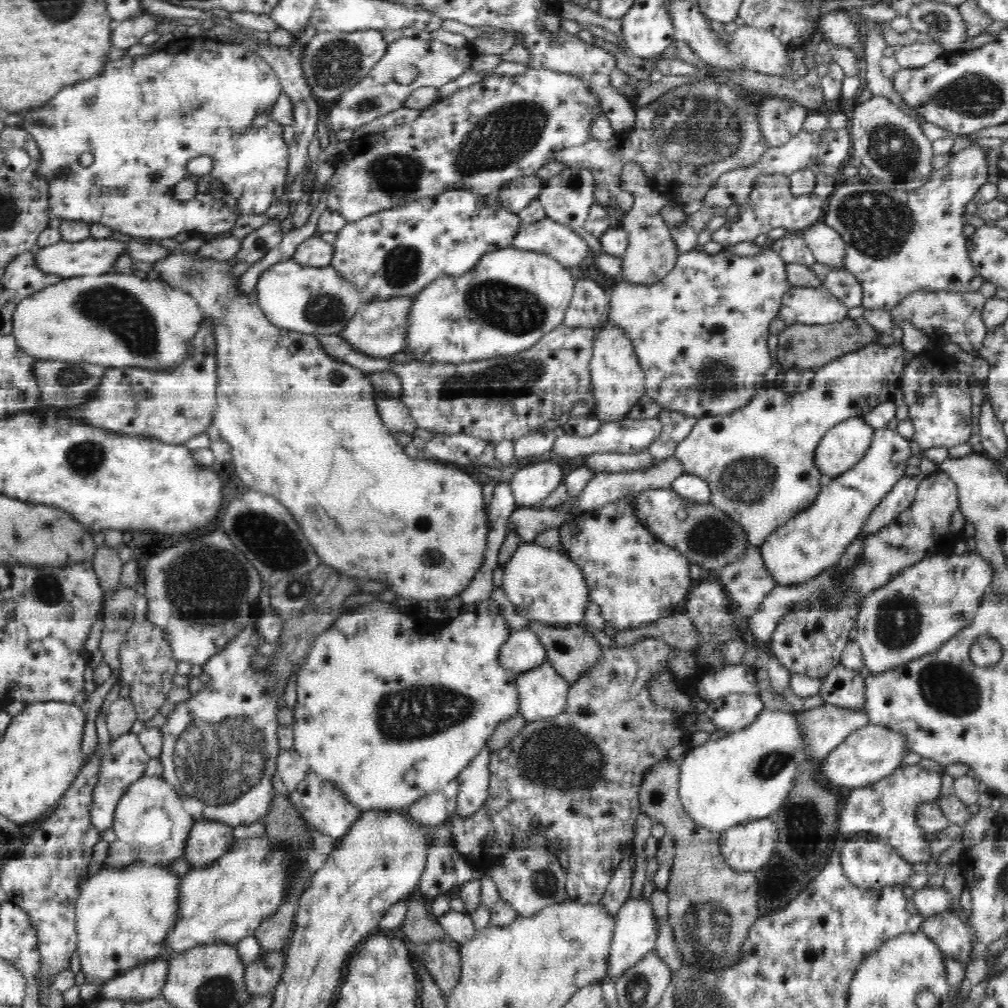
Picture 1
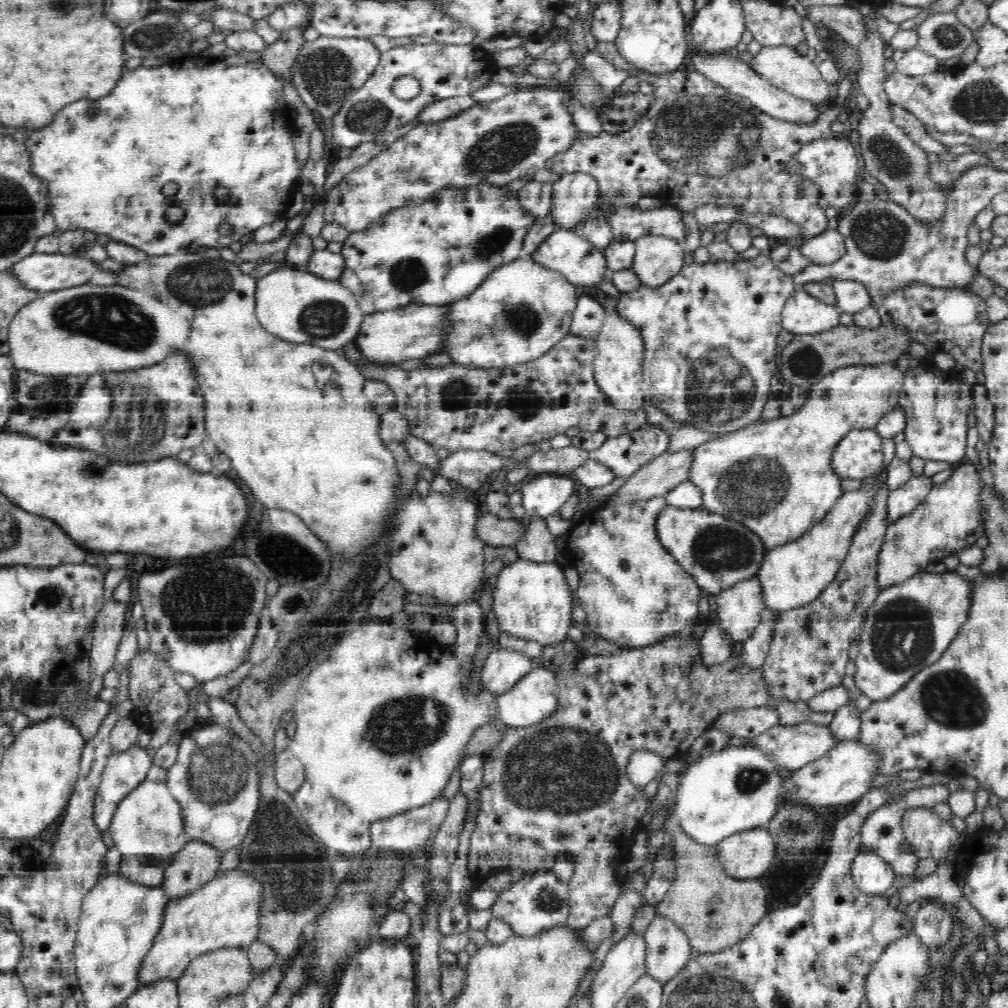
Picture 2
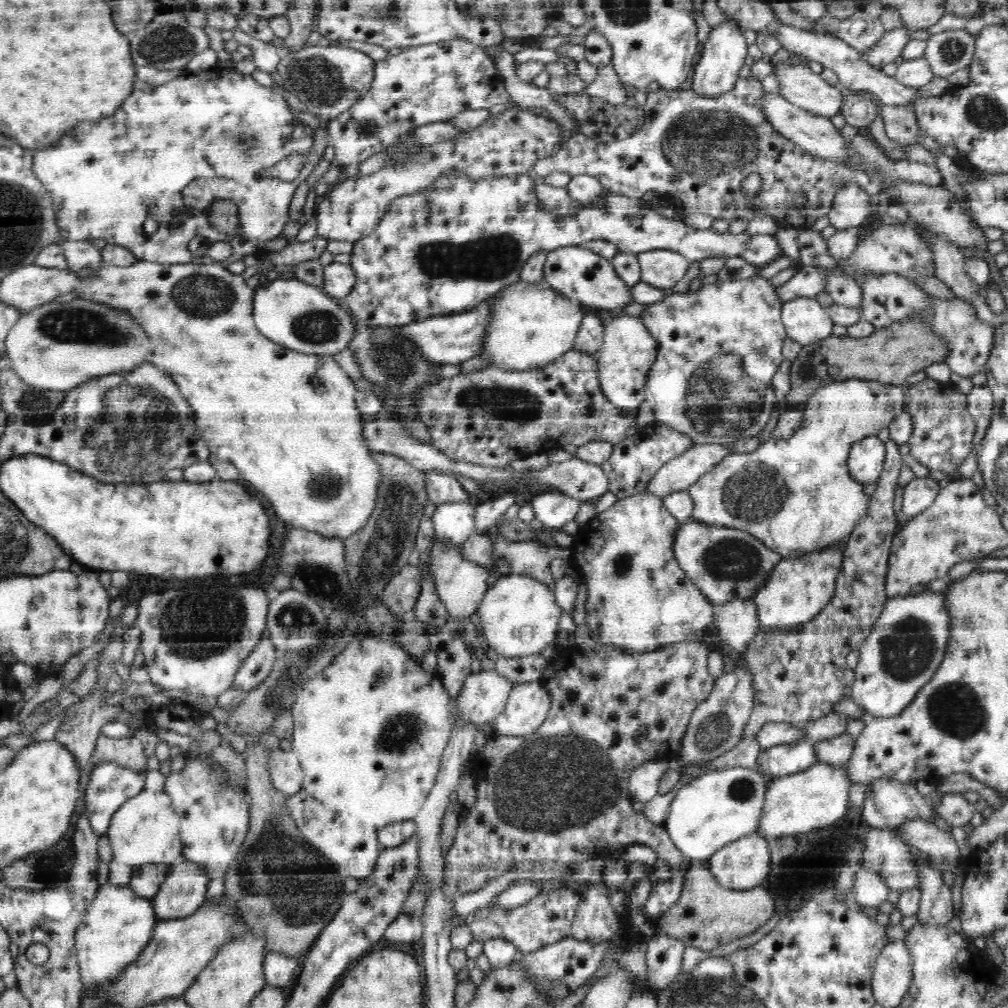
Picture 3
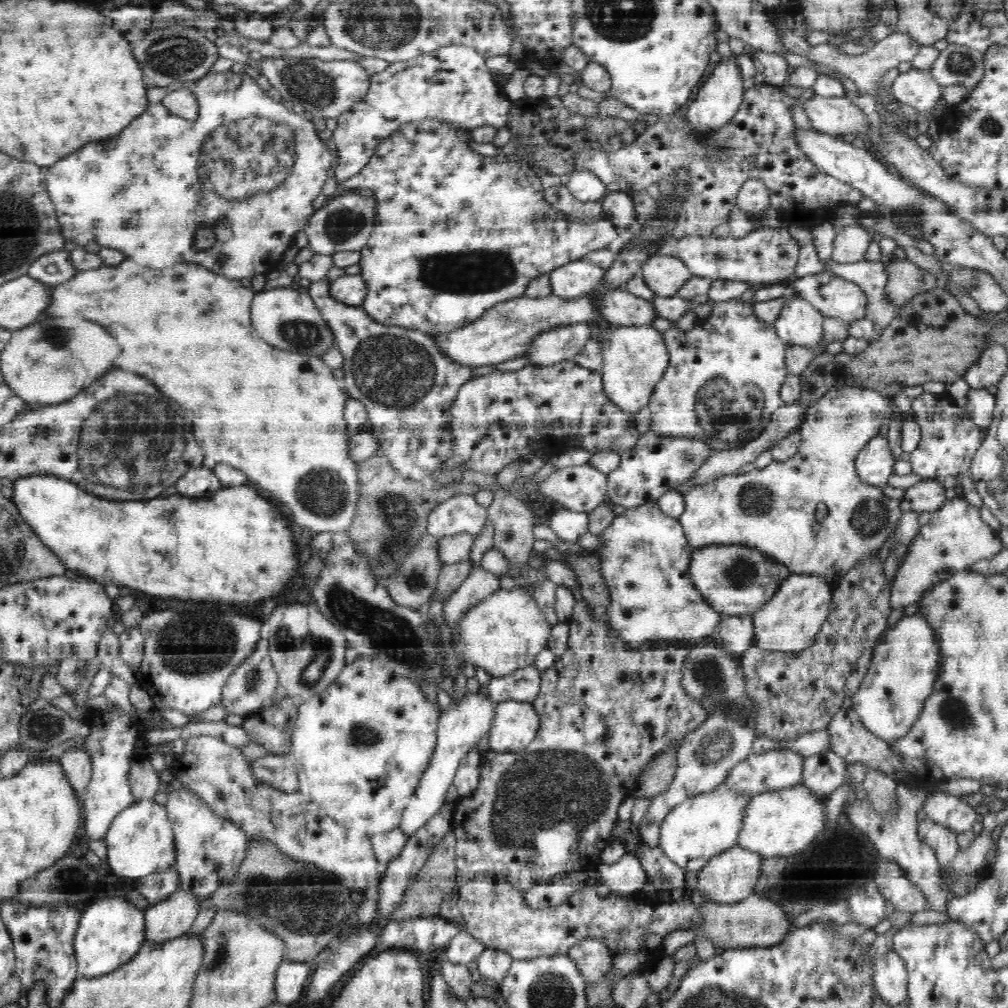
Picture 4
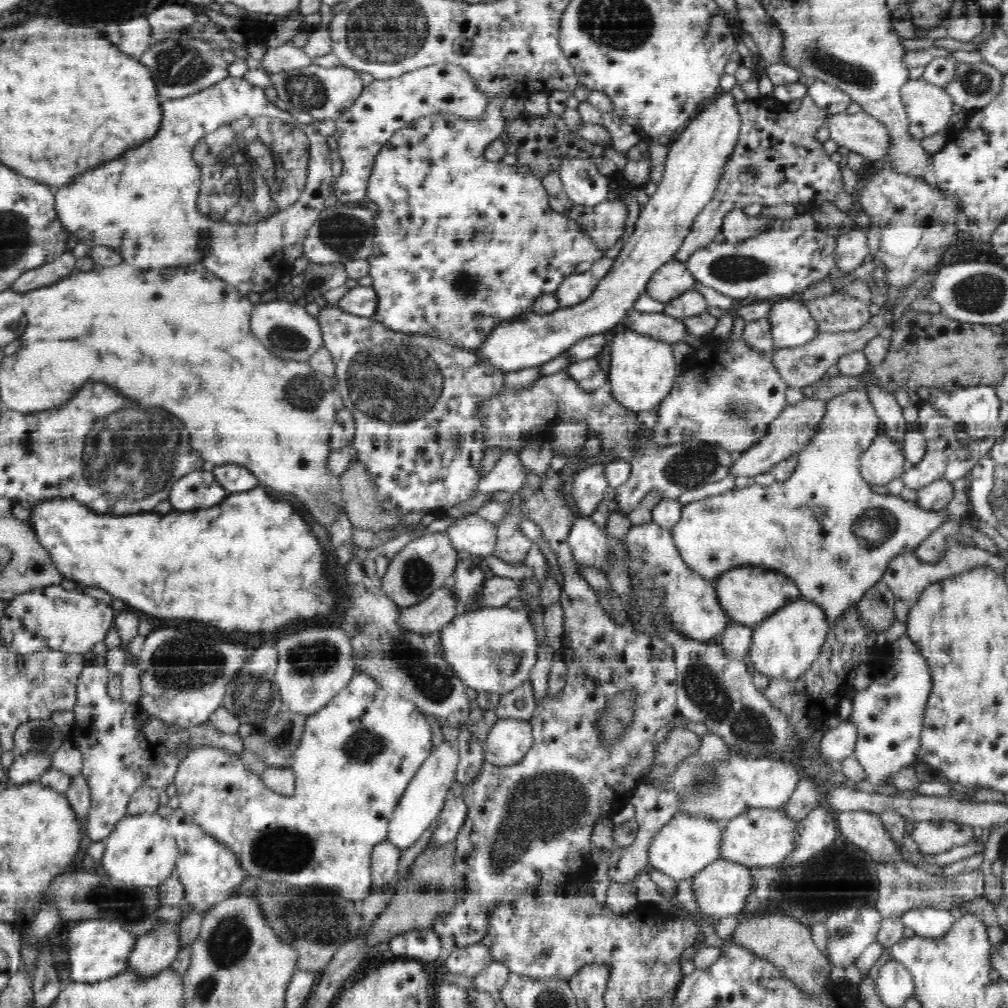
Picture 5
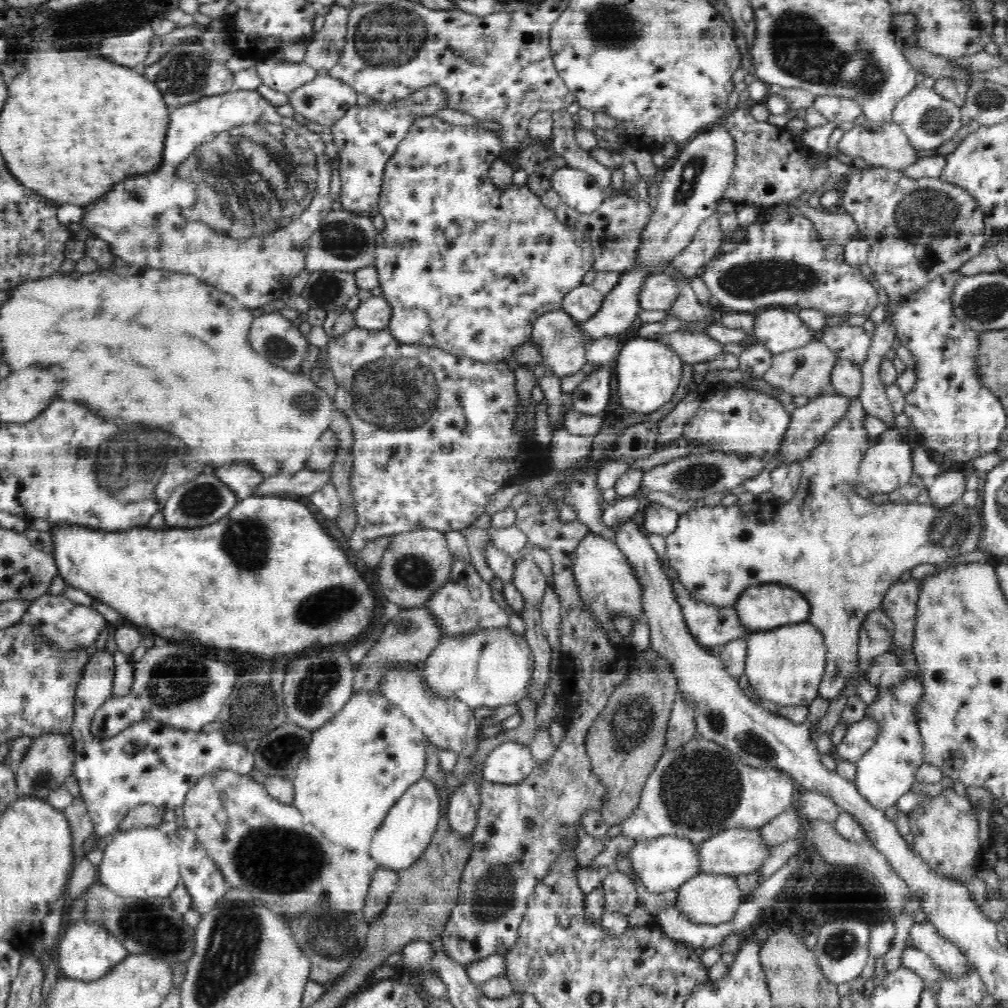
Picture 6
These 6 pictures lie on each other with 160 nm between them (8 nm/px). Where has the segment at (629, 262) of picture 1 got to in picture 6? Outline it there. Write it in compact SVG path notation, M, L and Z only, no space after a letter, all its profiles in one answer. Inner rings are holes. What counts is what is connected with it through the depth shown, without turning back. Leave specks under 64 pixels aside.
M666 273L650 274L640 288L640 310L668 311L680 294L680 285Z

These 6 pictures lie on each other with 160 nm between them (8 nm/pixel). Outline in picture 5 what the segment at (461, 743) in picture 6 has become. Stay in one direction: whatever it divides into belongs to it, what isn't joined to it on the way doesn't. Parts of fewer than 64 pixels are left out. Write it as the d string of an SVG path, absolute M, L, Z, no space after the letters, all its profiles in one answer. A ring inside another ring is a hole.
M445 517L437 518L422 531L405 531L396 538L372 548L363 550L358 548L354 558L344 568L347 570L347 579L350 585L348 604L344 603L344 616L340 616L342 624L336 624L344 630L352 644L355 664L360 666L362 673L372 675L382 688L390 694L404 697L416 704L422 714L438 719L440 724L446 722L450 714L462 710L464 722L470 714L470 699L465 693L464 683L441 658L440 631L422 635L414 631L406 631L400 627L400 609L383 590L385 572L391 559L411 540L426 533L445 533L456 519Z

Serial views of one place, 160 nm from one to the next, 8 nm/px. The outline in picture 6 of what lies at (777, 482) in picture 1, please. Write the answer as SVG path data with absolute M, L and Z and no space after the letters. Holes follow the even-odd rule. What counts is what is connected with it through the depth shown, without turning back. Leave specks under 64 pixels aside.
M849 398L847 411L840 420L834 423L823 436L823 441L809 453L807 458L798 462L802 466L802 478L800 478L800 486L794 494L794 498L790 502L779 502L778 500L768 500L761 502L758 498L752 502L745 504L732 504L732 506L724 506L719 503L716 506L706 506L691 508L685 514L679 516L679 522L676 530L665 537L665 552L668 556L668 564L676 571L678 581L686 593L696 601L696 603L707 604L719 610L732 610L742 591L748 586L756 586L756 584L776 584L781 587L792 588L801 593L804 599L811 604L810 623L820 631L821 638L827 648L827 660L825 666L825 675L819 684L819 696L831 701L840 696L845 689L848 678L852 674L856 674L856 664L858 664L858 628L862 626L862 622L866 620L866 614L870 610L874 610L876 606L881 606L882 598L891 590L892 584L896 584L900 576L904 576L904 572L916 572L916 568L936 568L935 572L941 569L955 567L957 564L972 564L972 560L976 560L976 552L984 552L983 544L984 535L987 528L984 527L984 517L980 515L980 507L968 507L959 499L957 502L942 507L935 505L926 505L920 503L888 503L876 504L870 497L862 498L860 494L856 494L856 485L859 484L858 471L860 462L864 458L864 453L868 451L871 445L870 436L864 429L864 418L867 412L864 410L860 399Z

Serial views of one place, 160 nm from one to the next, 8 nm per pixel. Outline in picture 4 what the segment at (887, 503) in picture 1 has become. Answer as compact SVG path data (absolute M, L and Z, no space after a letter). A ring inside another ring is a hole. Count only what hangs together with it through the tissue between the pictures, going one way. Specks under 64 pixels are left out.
M923 480L905 490L905 503L909 504L909 511L921 514L934 512L946 502L946 489L941 480Z

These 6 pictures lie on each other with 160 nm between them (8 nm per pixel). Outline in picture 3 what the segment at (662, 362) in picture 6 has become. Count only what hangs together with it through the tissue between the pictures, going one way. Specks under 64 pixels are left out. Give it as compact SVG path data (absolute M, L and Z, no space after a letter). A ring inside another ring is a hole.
M612 318L603 330L602 346L593 354L597 360L600 388L610 403L624 411L637 410L645 400L645 382L656 358L657 342L640 318Z

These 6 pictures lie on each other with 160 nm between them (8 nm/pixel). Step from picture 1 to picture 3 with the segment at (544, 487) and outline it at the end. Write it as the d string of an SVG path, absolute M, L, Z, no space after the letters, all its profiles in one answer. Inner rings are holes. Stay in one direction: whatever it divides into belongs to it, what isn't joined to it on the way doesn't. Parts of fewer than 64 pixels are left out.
M547 490L536 494L530 503L538 521L550 529L560 530L564 524L576 520L581 502L562 492Z

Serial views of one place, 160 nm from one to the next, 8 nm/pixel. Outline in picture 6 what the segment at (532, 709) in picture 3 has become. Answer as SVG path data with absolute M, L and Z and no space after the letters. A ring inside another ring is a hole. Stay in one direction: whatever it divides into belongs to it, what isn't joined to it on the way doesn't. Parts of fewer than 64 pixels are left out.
M516 740L498 744L484 761L484 779L499 786L518 786L528 780L535 767L530 747Z

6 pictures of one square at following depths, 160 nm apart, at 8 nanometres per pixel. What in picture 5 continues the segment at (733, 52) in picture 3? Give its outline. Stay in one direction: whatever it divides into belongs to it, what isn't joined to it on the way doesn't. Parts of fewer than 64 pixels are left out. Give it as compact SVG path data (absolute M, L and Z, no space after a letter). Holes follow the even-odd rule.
M723 92L723 95L716 98L706 110L688 124L686 131L680 135L678 140L668 145L669 153L665 161L665 171L656 192L646 199L632 235L624 242L610 272L597 281L593 293L586 300L574 306L558 307L547 313L538 313L532 310L528 314L524 314L522 318L517 318L516 324L508 324L508 328L500 328L500 332L496 332L496 336L492 336L492 340L488 340L488 348L484 348L483 359L502 371L538 367L556 356L560 356L574 344L586 339L587 336L600 335L606 330L618 326L620 322L624 322L626 316L634 309L640 294L643 294L651 276L664 264L674 260L679 246L695 222L696 215L707 206L707 202L712 198L724 165L738 142L740 129L741 117L737 101L731 92Z

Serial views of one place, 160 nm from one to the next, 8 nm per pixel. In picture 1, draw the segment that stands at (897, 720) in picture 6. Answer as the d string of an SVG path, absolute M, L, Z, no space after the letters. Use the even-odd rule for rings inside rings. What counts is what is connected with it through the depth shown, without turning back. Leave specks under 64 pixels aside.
M948 550L934 553L907 566L888 584L869 593L859 604L855 640L861 648L864 666L868 668L869 674L903 667L911 660L936 652L944 642L972 622L976 608L992 583L992 565L986 557L980 557L976 550L960 555L947 553Z

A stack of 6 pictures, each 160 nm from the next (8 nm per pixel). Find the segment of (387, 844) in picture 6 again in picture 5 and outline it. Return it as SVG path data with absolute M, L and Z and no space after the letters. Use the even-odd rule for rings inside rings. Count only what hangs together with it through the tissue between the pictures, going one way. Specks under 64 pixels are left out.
M442 739L431 749L429 757L414 775L394 808L392 816L389 817L385 842L392 843L396 850L402 852L405 848L412 846L428 830L428 826L438 818L445 802L451 797L450 786L455 781L458 762L458 746L448 739Z

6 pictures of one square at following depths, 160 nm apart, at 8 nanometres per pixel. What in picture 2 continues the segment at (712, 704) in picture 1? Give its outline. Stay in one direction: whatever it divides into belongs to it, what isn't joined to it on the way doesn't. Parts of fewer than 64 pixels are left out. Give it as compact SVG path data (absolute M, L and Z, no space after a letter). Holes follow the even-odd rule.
M740 707L719 713L712 727L734 737L754 741L756 736L764 734L772 726L780 726L779 714L770 707Z

